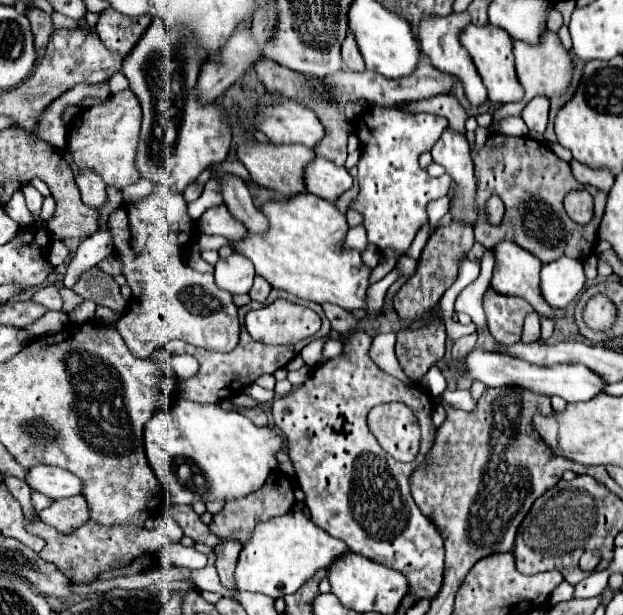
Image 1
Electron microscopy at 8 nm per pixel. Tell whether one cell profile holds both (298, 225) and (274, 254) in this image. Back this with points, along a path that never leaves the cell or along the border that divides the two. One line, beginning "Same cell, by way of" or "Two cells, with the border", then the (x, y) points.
Same cell, by way of (286, 240)

